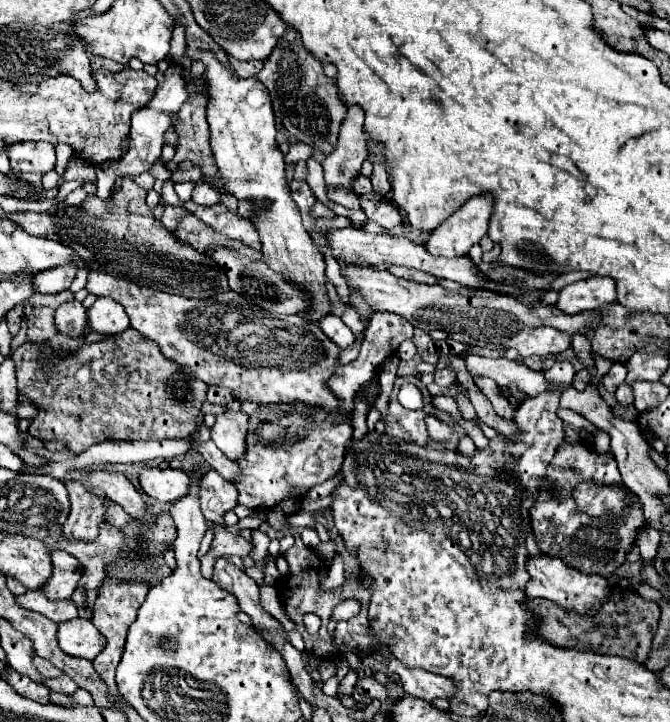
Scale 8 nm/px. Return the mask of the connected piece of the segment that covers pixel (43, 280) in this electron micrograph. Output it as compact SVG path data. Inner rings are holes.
M59 266L53 270L43 270L41 274L35 274L33 284L37 292L55 294L61 290L69 290L75 274L77 274L77 266Z

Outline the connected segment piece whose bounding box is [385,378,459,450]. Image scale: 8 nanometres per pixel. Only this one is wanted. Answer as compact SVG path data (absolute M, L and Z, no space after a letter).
M397 378L391 400L389 400L387 416L385 416L385 434L389 434L391 438L397 438L399 442L413 442L417 446L429 446L433 450L457 450L457 446L459 446L457 440L443 444L443 442L431 440L431 436L427 434L425 416L435 412L435 406L431 402L433 396L429 394L429 390L423 388L425 406L421 410L407 410L397 400L397 392L399 392L401 384L405 384L405 382L401 378Z

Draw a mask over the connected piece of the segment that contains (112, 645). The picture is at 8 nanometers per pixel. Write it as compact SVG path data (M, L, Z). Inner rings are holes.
M105 576L105 580L99 588L99 596L95 600L91 620L99 628L99 632L107 638L107 644L101 650L101 654L97 654L97 658L93 660L93 666L95 666L97 674L101 674L101 678L105 678L105 684L109 686L109 690L113 690L113 694L119 692L117 682L115 682L115 670L117 670L123 650L125 650L125 636L127 636L127 630L133 624L133 620L137 616L137 608L145 600L147 592L149 592L149 582L125 582L125 580L113 578L113 576Z

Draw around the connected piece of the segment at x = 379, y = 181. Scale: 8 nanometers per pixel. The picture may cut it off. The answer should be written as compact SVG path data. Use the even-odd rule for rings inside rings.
M378 161L373 163L373 172L370 177L373 190L381 195L386 195L391 190L389 175Z

